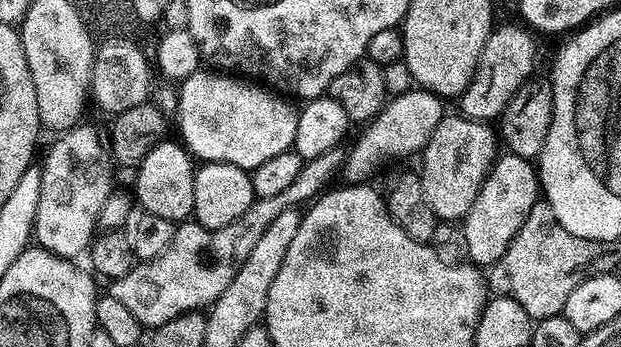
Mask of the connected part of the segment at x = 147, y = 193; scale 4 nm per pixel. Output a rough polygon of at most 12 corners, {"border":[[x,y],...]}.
{"border":[[163,138],[137,164],[141,211],[194,215],[195,161]]}

